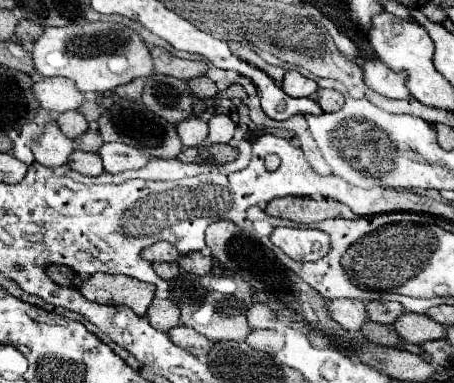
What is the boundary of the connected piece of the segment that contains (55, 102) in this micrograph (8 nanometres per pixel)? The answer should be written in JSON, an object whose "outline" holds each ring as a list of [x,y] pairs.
{"outline":[[[67,77],[41,79],[33,85],[33,91],[39,105],[53,113],[75,111],[85,103],[85,95]]]}

